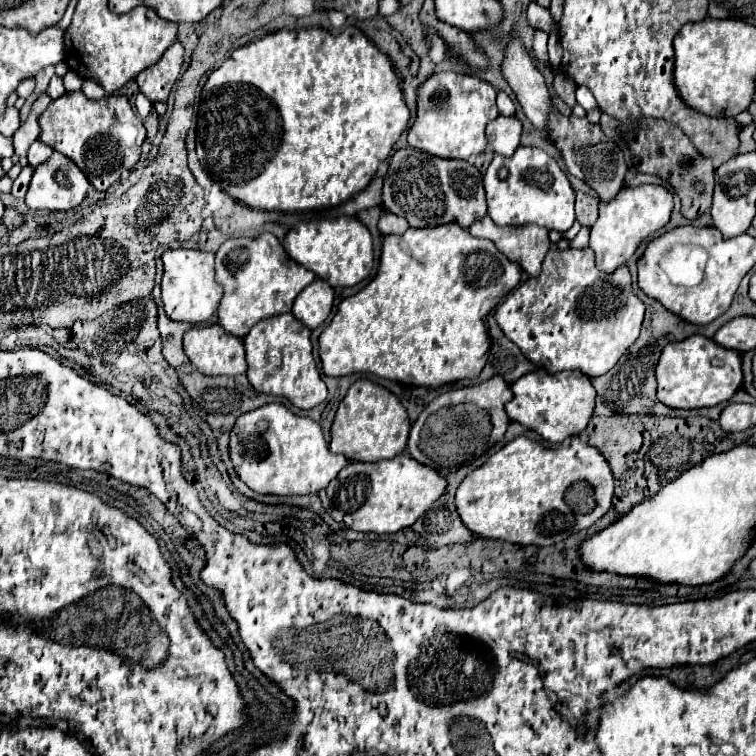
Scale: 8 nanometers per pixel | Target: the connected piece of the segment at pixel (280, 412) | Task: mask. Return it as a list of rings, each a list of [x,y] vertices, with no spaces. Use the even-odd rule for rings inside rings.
[[[270,403],[264,405],[260,409],[254,409],[250,413],[244,413],[236,425],[232,427],[230,433],[230,457],[234,463],[236,473],[240,475],[240,479],[254,491],[266,495],[310,495],[310,493],[318,493],[320,489],[326,489],[328,483],[332,479],[338,477],[340,469],[344,469],[348,465],[348,459],[344,459],[342,455],[334,455],[328,449],[328,443],[324,439],[322,427],[312,421],[310,417],[298,417],[292,411],[288,411],[284,405],[278,403]],[[258,421],[268,421],[268,431],[264,435],[258,433],[256,423]]]

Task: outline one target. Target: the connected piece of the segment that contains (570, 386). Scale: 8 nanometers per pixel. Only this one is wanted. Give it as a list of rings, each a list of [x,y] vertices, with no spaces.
[[[538,369],[512,383],[512,391],[512,403],[506,403],[508,417],[522,423],[524,427],[538,431],[550,443],[562,443],[564,439],[582,433],[594,413],[596,391],[590,379],[580,371],[548,373],[544,369]]]

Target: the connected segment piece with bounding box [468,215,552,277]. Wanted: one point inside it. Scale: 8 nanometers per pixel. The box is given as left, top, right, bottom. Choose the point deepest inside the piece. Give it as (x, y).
(528, 245)

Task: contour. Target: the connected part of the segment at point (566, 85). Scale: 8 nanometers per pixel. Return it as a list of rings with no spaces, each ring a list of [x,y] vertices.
[[[558,73],[554,77],[554,89],[556,89],[556,95],[572,109],[576,105],[576,99],[574,99],[574,91],[576,91],[576,85],[572,79],[568,79],[564,73]]]

